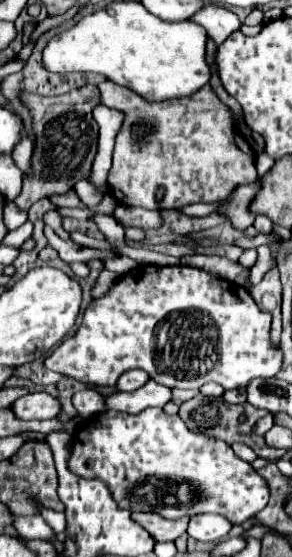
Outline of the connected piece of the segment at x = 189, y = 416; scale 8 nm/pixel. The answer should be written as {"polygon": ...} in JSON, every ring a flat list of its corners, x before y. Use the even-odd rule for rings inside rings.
{"polygon":[[196,395,180,407,180,419,186,423,190,431,222,439,230,445,238,443,238,435,242,433,252,435,252,427,256,419,260,419,262,415,266,415,266,411,256,409,250,403,230,405,220,397,206,395],[242,413,248,415,244,425,238,421]]}

